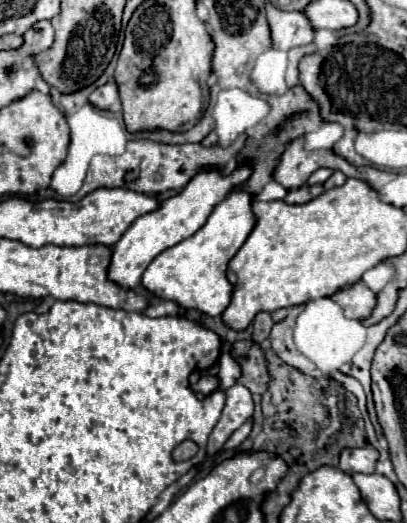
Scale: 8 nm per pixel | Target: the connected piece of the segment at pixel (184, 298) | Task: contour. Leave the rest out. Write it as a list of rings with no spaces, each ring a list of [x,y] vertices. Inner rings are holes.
[[[238,188],[222,200],[206,220],[206,224],[190,238],[158,254],[142,276],[142,284],[162,300],[174,300],[184,308],[196,308],[208,316],[222,314],[232,300],[232,284],[226,276],[228,262],[240,250],[248,234],[256,226],[252,212],[254,194]]]

